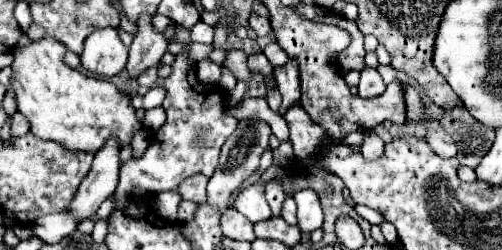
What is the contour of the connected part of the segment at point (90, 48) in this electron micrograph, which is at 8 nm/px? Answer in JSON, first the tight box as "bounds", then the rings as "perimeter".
{"bounds":[81,28,127,78],"perimeter":[[[101,28],[87,36],[85,50],[81,54],[85,70],[111,78],[119,76],[127,66],[127,46],[119,40],[115,28]]]}

